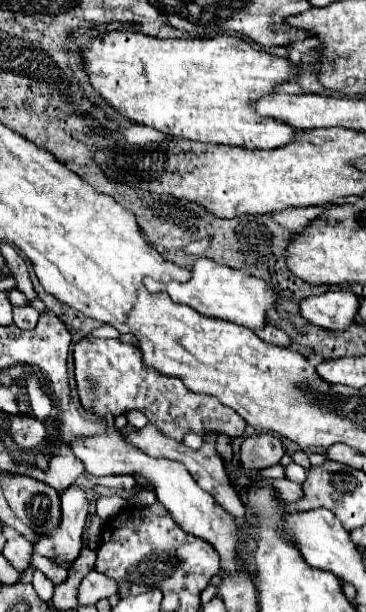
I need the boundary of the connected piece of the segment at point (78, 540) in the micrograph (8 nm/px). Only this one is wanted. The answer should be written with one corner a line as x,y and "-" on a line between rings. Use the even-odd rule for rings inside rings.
70,485
62,491
62,521
56,531
34,543
34,553
56,559
62,567
68,567
82,549
82,529
88,515
86,491
78,485

